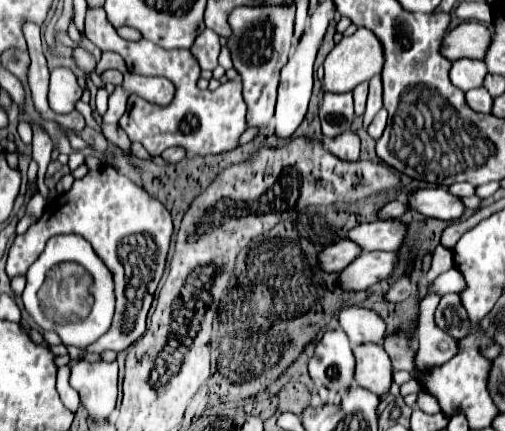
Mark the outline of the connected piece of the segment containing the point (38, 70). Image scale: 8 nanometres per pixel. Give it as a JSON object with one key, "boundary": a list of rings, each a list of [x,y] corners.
{"boundary":[[[25,24],[23,26],[23,32],[25,32],[27,46],[29,46],[29,56],[31,56],[31,68],[29,68],[29,90],[31,90],[31,98],[35,102],[35,108],[41,110],[43,118],[55,118],[55,114],[47,106],[49,68],[47,68],[47,58],[43,54],[39,26],[37,24]]]}

